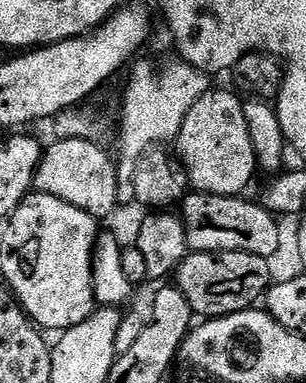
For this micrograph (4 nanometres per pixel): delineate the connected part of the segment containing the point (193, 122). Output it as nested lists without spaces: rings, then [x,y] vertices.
[[[210,90],[197,99],[185,115],[180,132],[173,141],[174,155],[187,175],[188,185],[206,196],[239,196],[246,193],[243,191],[250,186],[257,173],[249,126],[245,126],[244,101],[234,91],[231,92]]]

